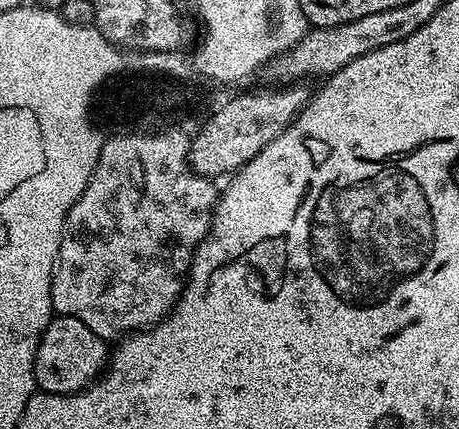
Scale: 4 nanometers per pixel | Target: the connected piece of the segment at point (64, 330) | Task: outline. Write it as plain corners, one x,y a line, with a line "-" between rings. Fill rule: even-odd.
57,315
50,319
47,329
41,335
33,362
33,377
42,392
50,395
74,395
76,391
85,390
106,367
106,340
91,333
91,329
87,329
79,317

